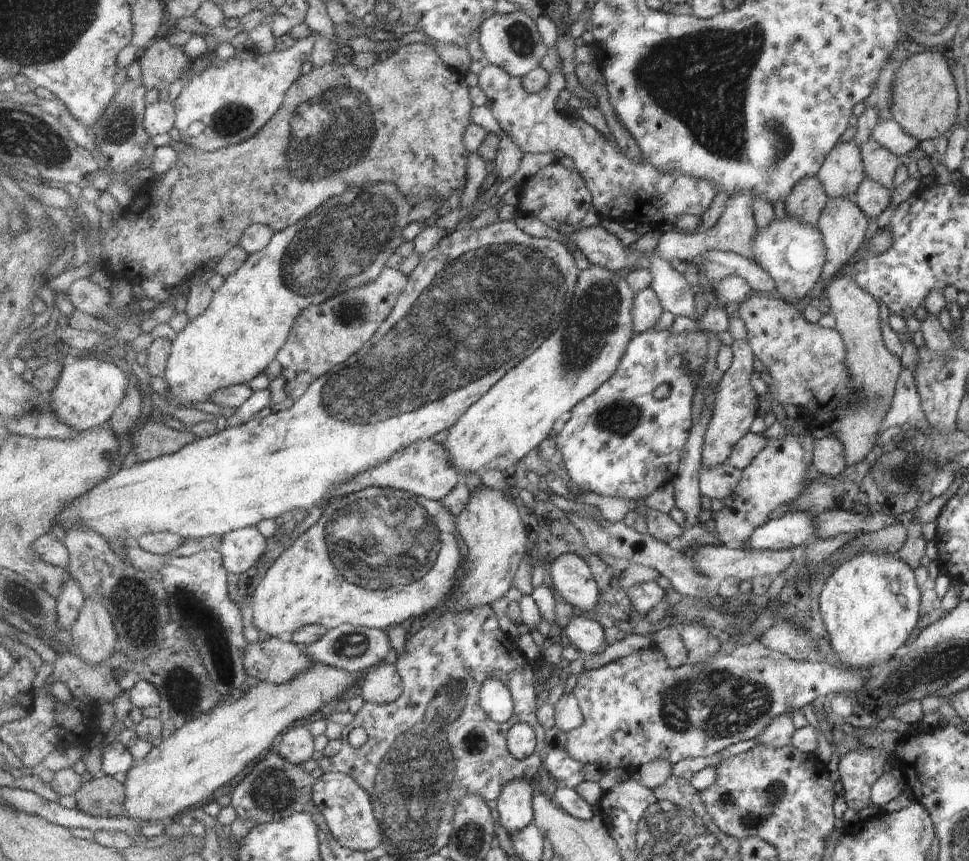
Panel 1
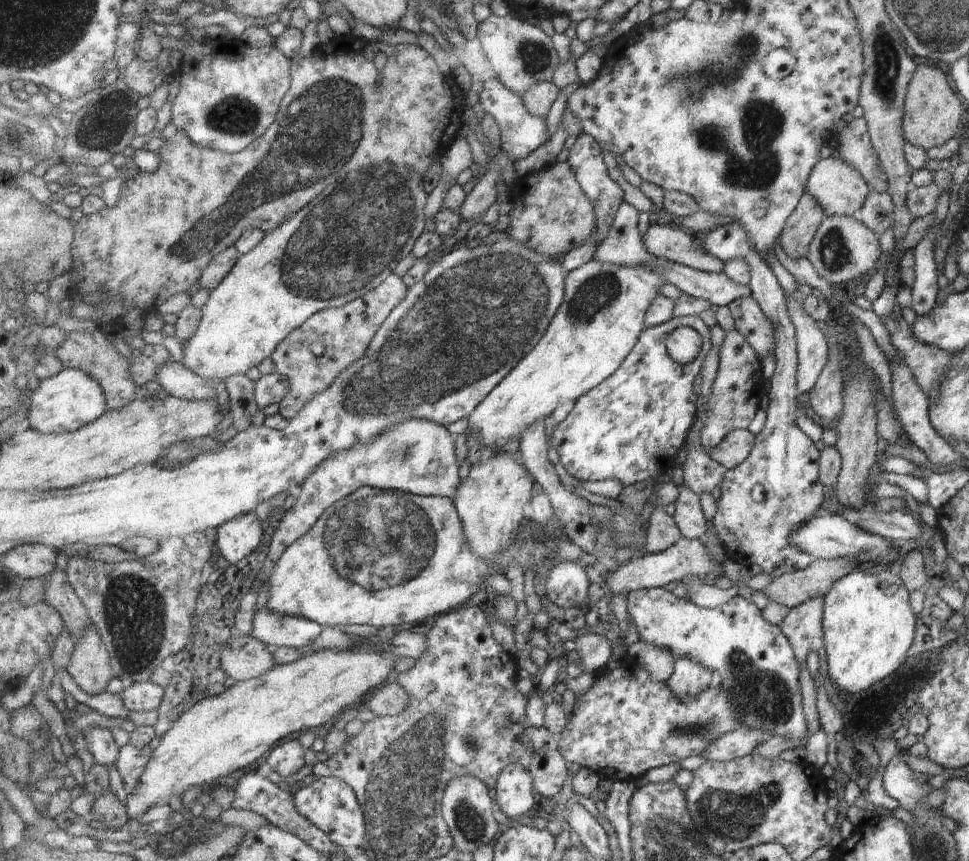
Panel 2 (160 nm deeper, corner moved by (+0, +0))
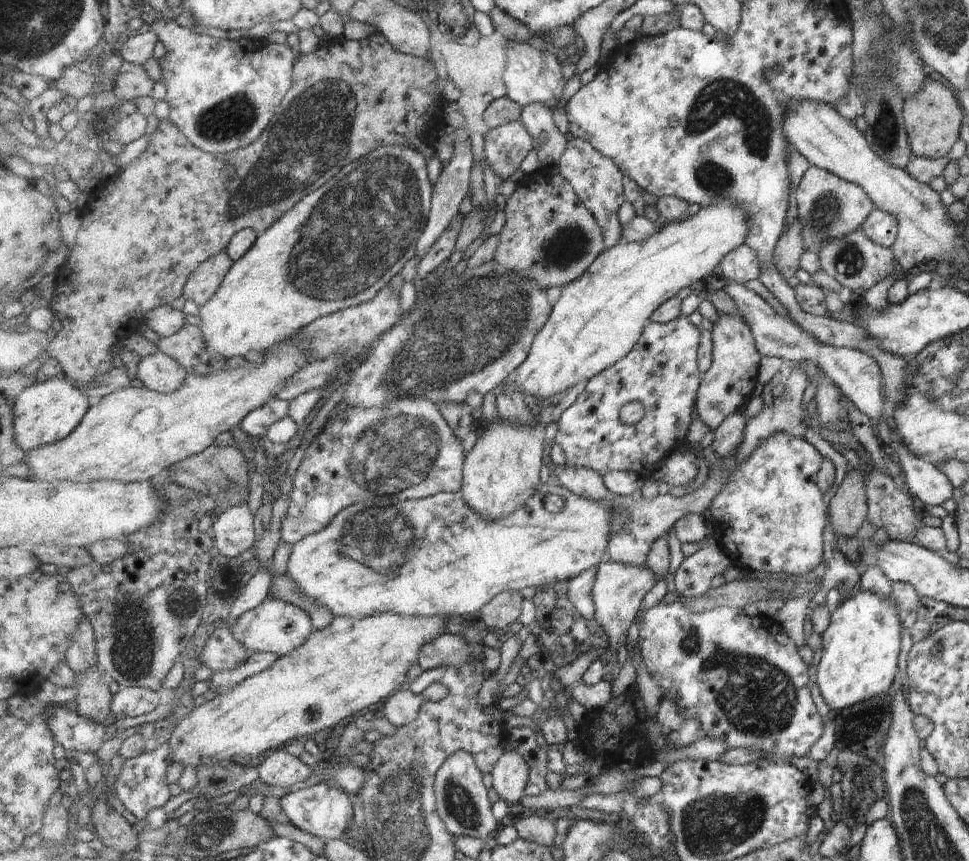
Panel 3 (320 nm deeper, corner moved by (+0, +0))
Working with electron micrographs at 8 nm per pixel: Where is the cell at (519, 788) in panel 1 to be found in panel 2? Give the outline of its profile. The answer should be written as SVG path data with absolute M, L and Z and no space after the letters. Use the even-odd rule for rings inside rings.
M522 764L506 766L494 789L495 799L507 817L517 818L527 814L531 808L537 808L538 794L532 772Z

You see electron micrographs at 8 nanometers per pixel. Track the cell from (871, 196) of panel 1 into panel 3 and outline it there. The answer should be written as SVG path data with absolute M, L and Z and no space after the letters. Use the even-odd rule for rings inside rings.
M873 208L860 230L871 242L889 249L896 237L896 222L893 215Z

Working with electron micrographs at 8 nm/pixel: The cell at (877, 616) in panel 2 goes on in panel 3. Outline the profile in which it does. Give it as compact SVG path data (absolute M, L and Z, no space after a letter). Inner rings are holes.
M855 588L849 598L843 598L830 614L829 624L820 635L821 657L815 668L816 683L826 710L835 711L852 704L869 700L885 693L897 677L897 654L899 652L899 623L902 615L891 600L883 600L869 592Z

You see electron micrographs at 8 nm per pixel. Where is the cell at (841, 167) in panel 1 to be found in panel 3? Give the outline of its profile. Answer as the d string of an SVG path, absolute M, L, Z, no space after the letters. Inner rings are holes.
M811 165L805 169L799 183L796 184L795 202L803 248L814 253L826 242L860 230L871 209L875 208L859 185Z

